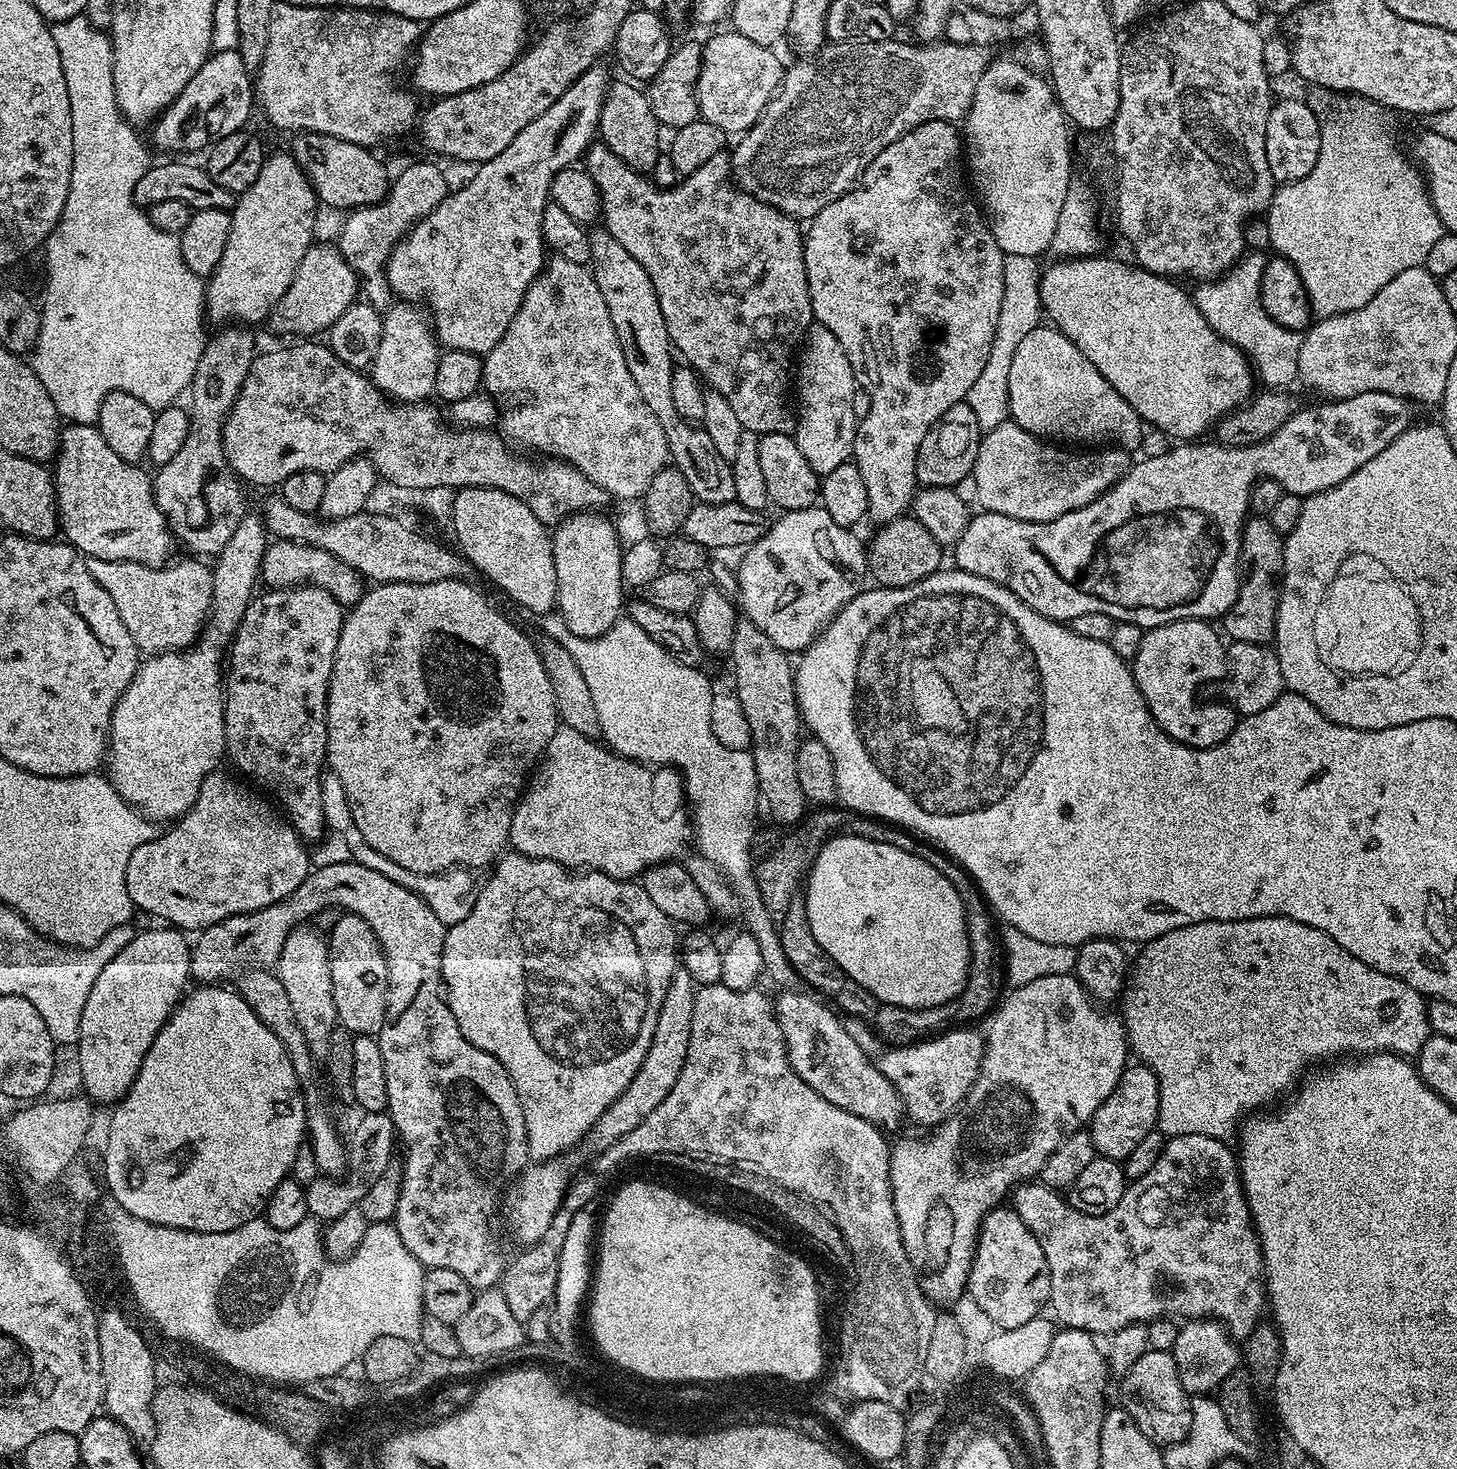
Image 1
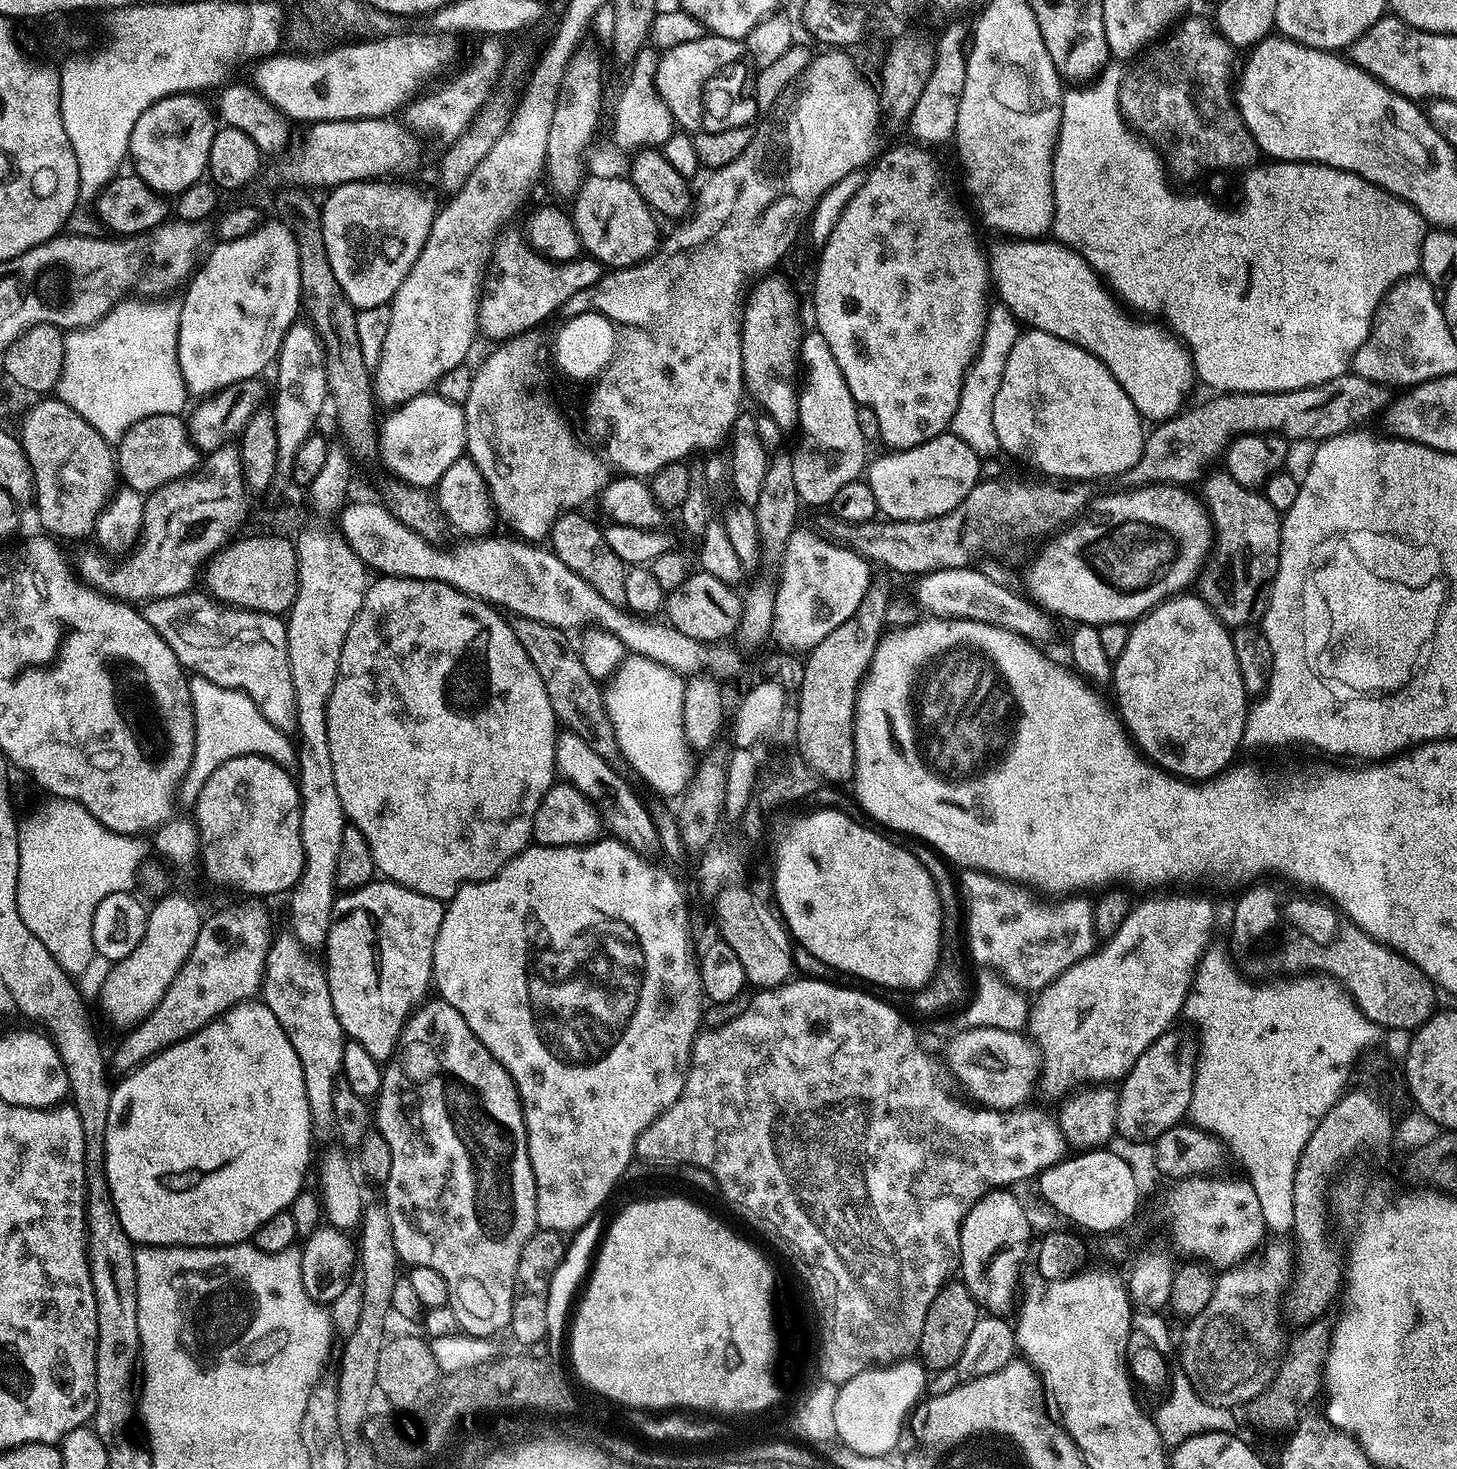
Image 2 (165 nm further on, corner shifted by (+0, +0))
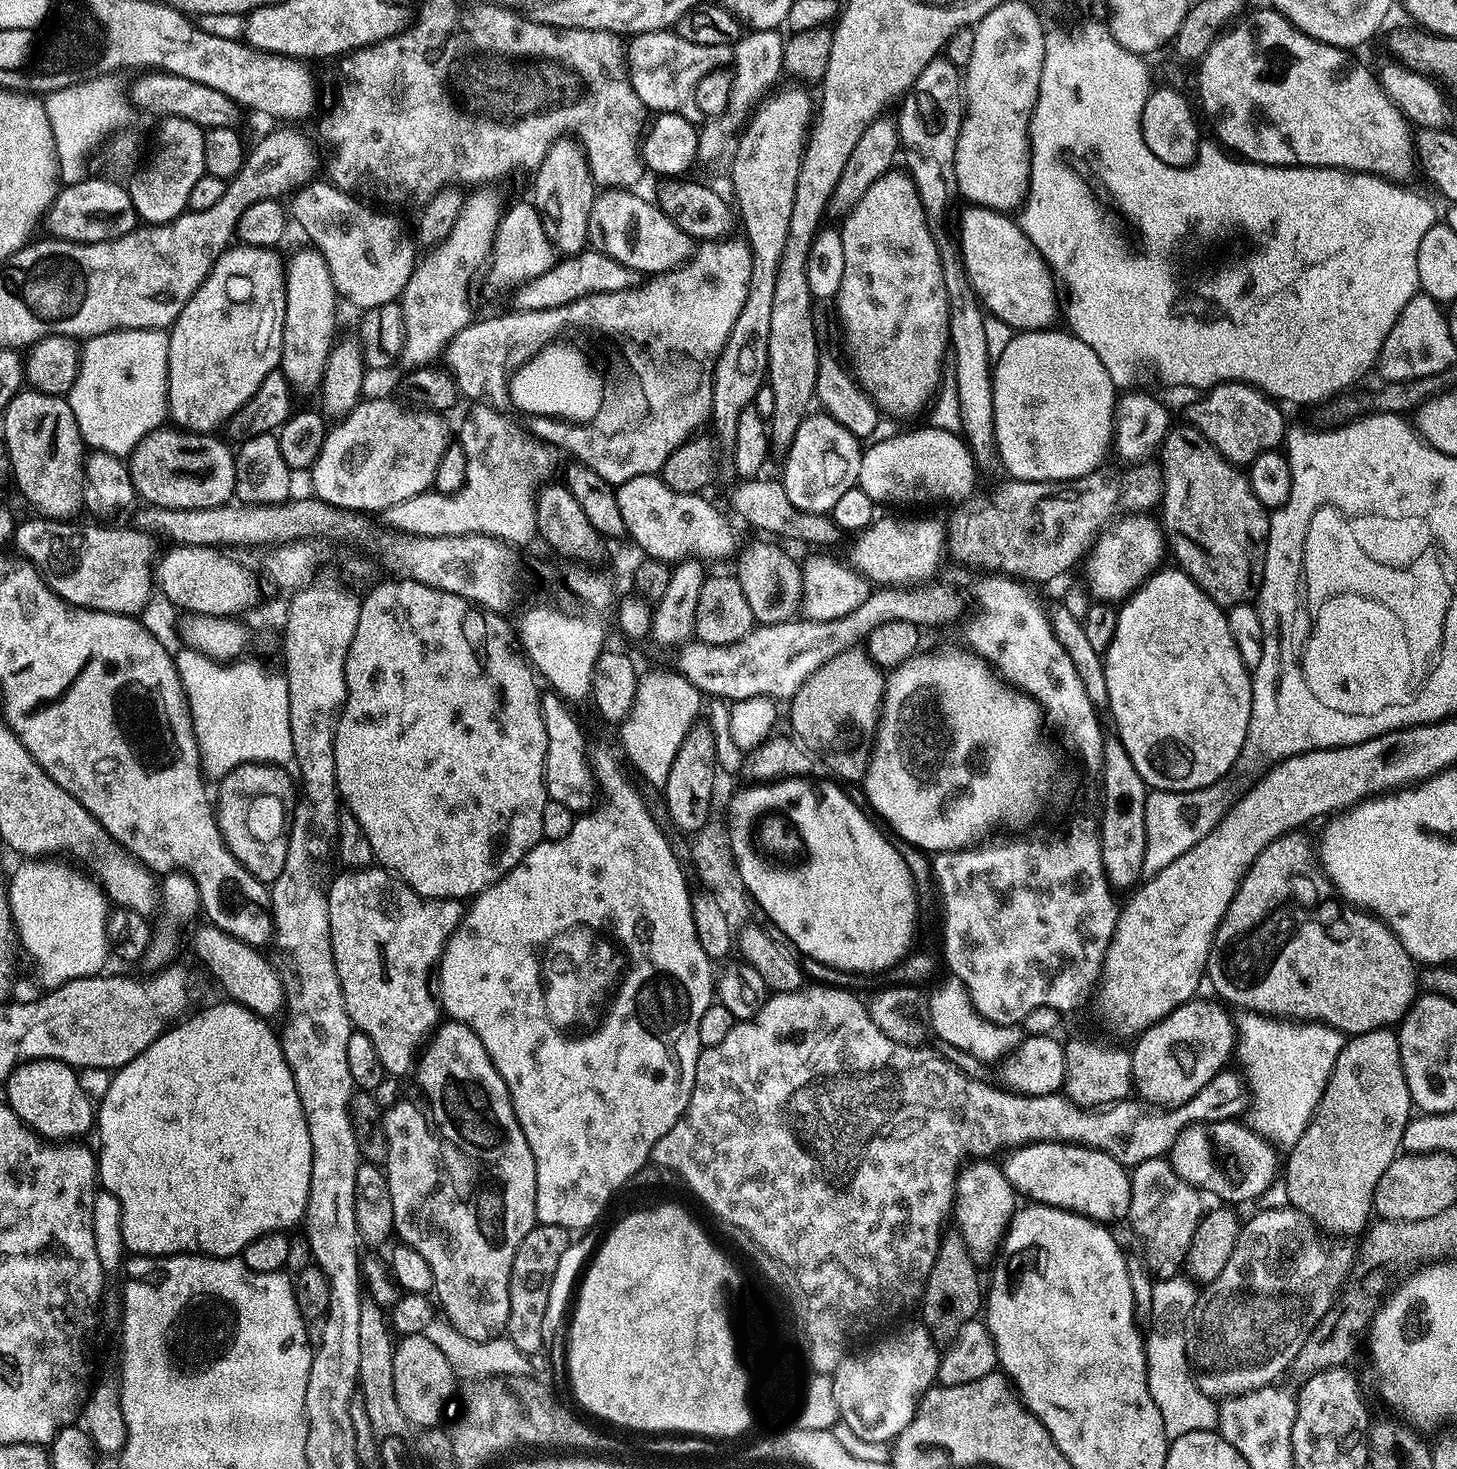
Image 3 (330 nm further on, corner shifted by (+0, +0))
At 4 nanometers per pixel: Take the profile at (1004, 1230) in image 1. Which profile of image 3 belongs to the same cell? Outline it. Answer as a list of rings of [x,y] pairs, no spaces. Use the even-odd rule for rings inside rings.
[[[988,1158],[973,1159],[968,1162],[972,1164],[965,1163],[956,1174],[955,1225],[976,1258],[993,1255],[1007,1231],[1013,1212],[1018,1207],[1016,1189],[1006,1178],[1003,1167],[999,1163],[991,1164],[992,1162]]]

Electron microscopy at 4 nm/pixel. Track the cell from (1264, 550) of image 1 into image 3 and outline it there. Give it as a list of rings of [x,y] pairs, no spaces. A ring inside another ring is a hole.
[[[1169,427],[1158,449],[1158,463],[1164,474],[1164,495],[1158,513],[1167,547],[1171,555],[1176,555],[1175,563],[1219,608],[1227,610],[1255,601],[1264,577],[1269,509],[1254,498],[1247,475],[1237,465],[1231,464],[1197,428],[1183,427]]]

